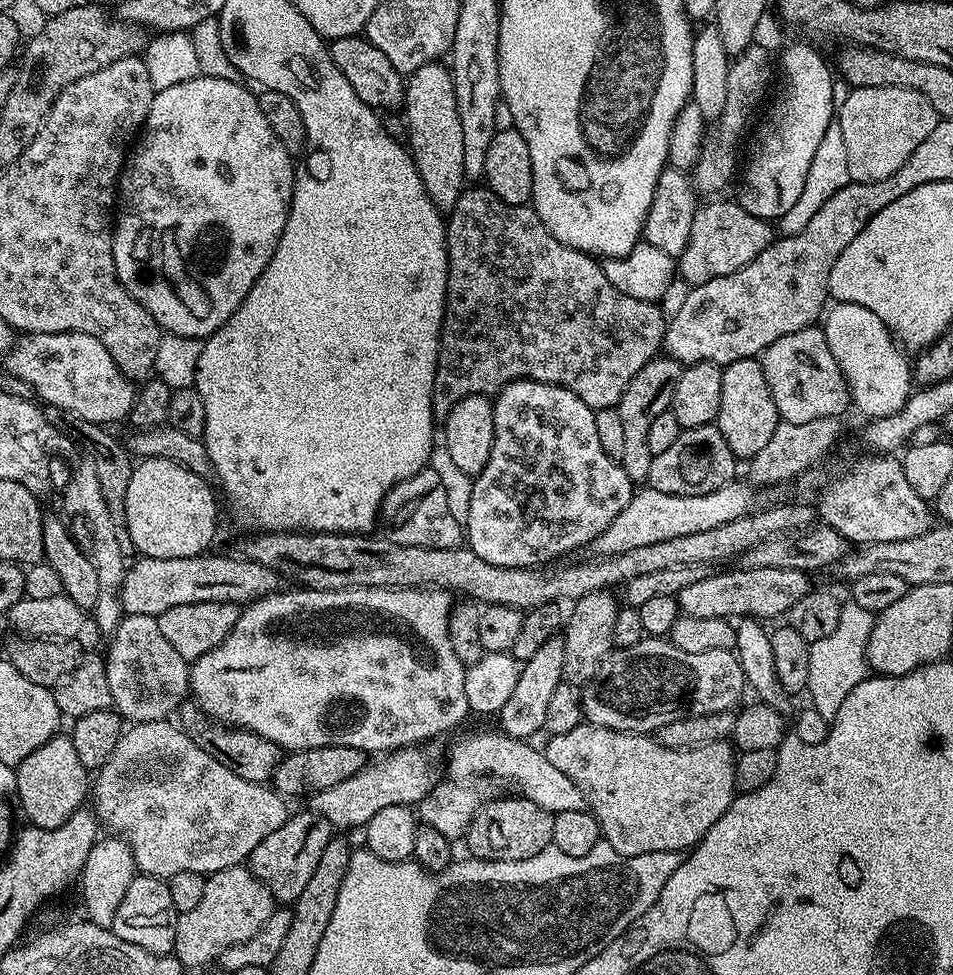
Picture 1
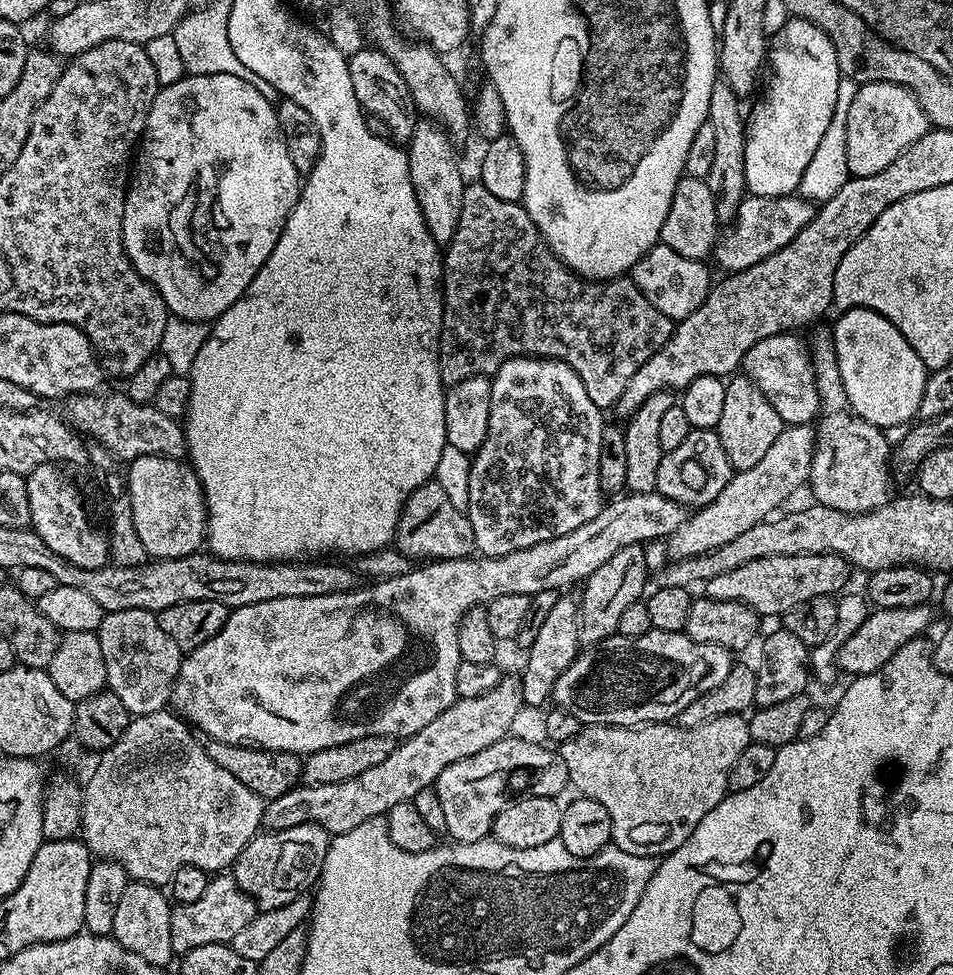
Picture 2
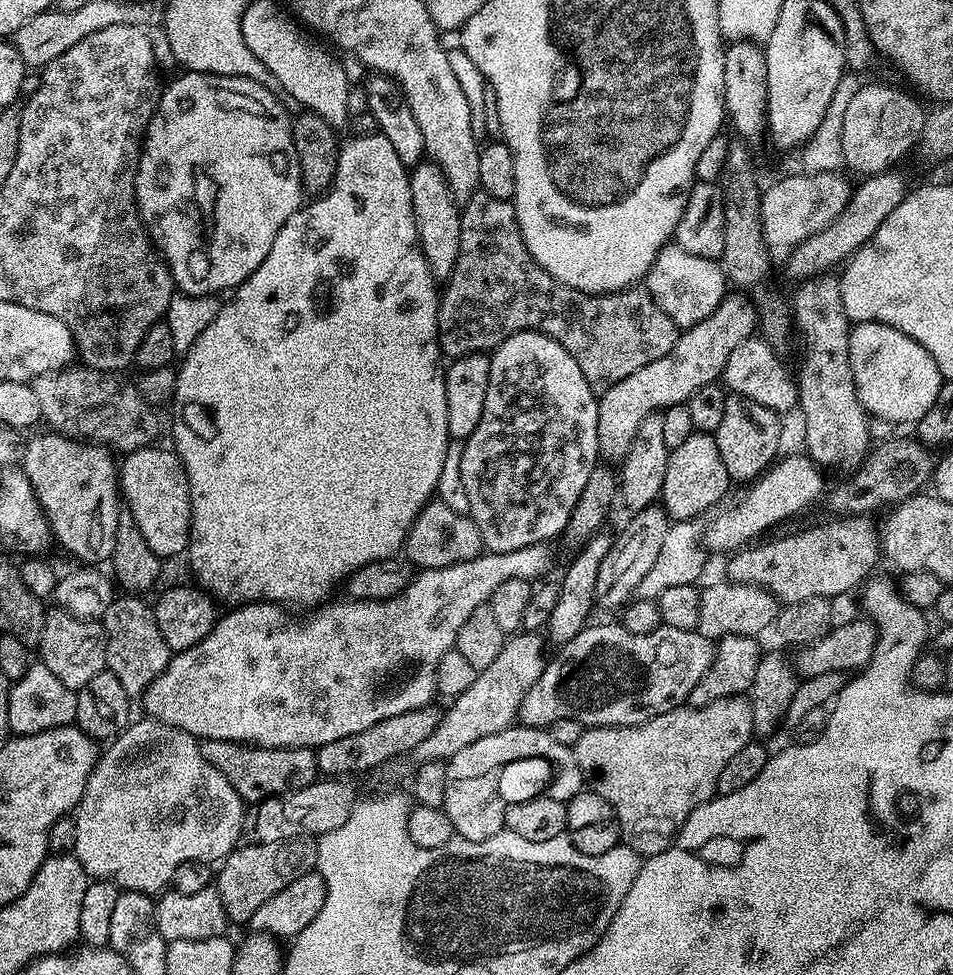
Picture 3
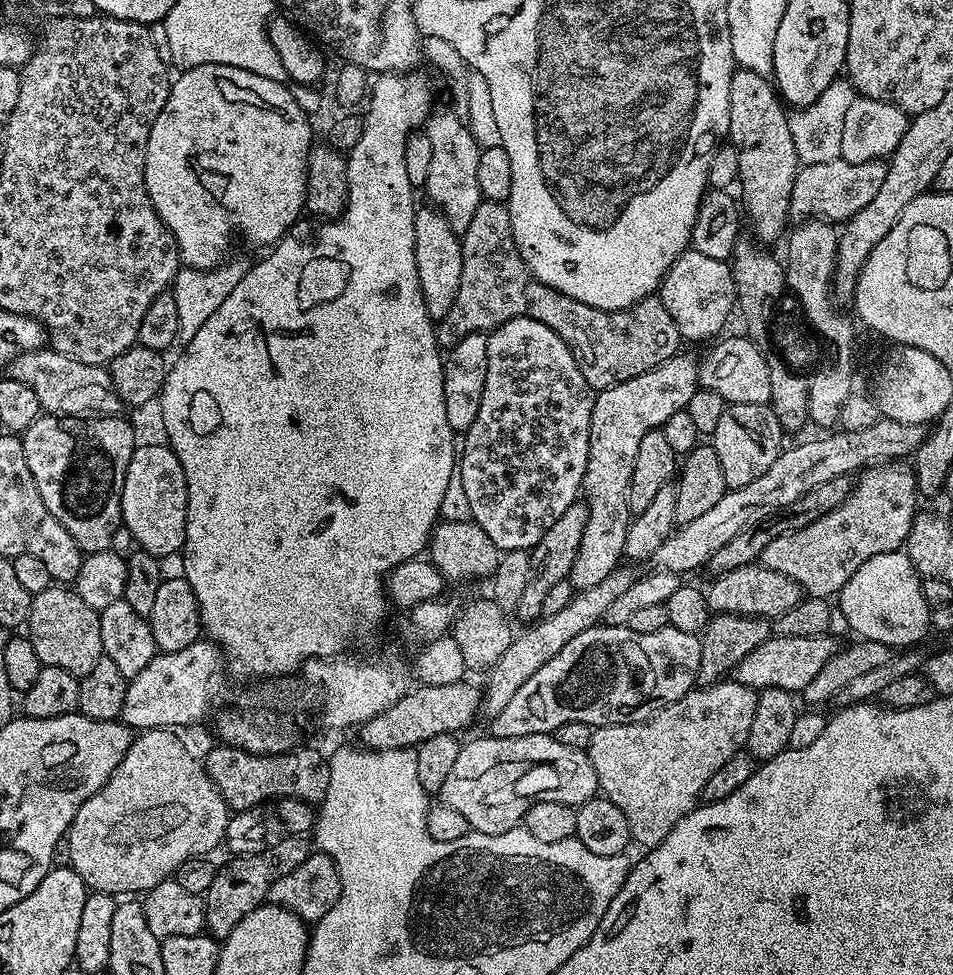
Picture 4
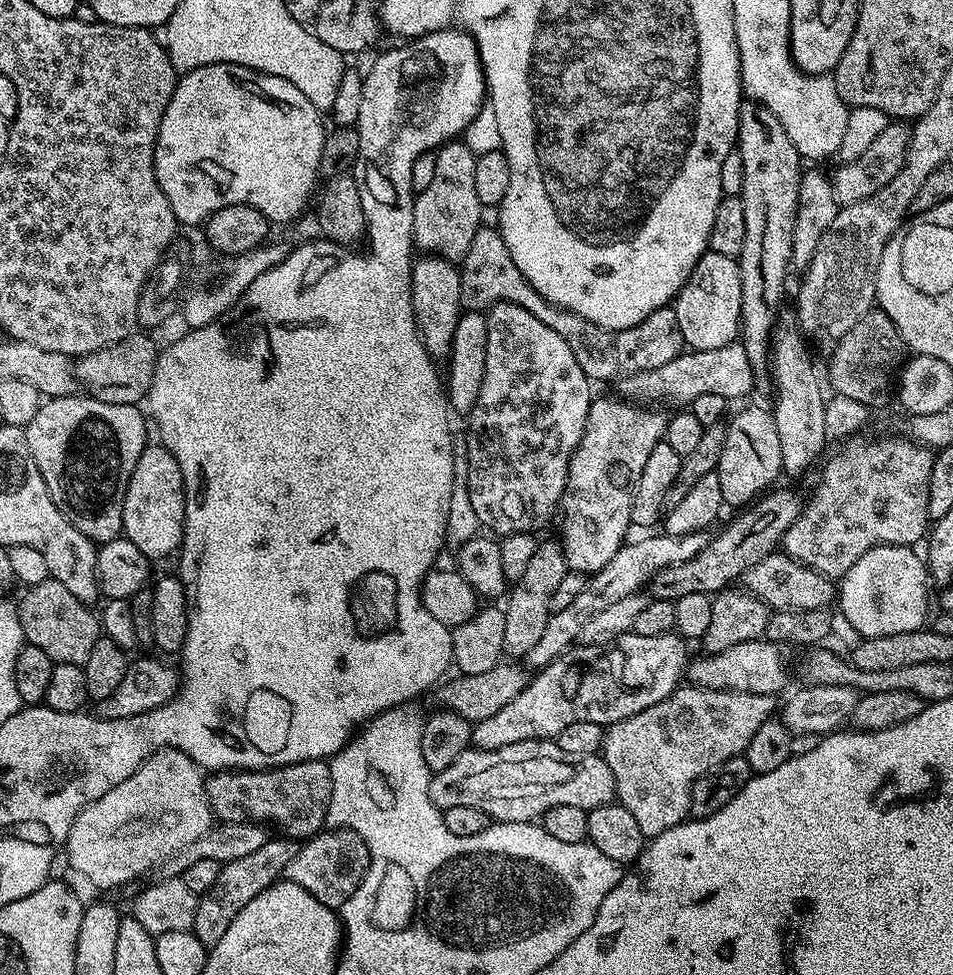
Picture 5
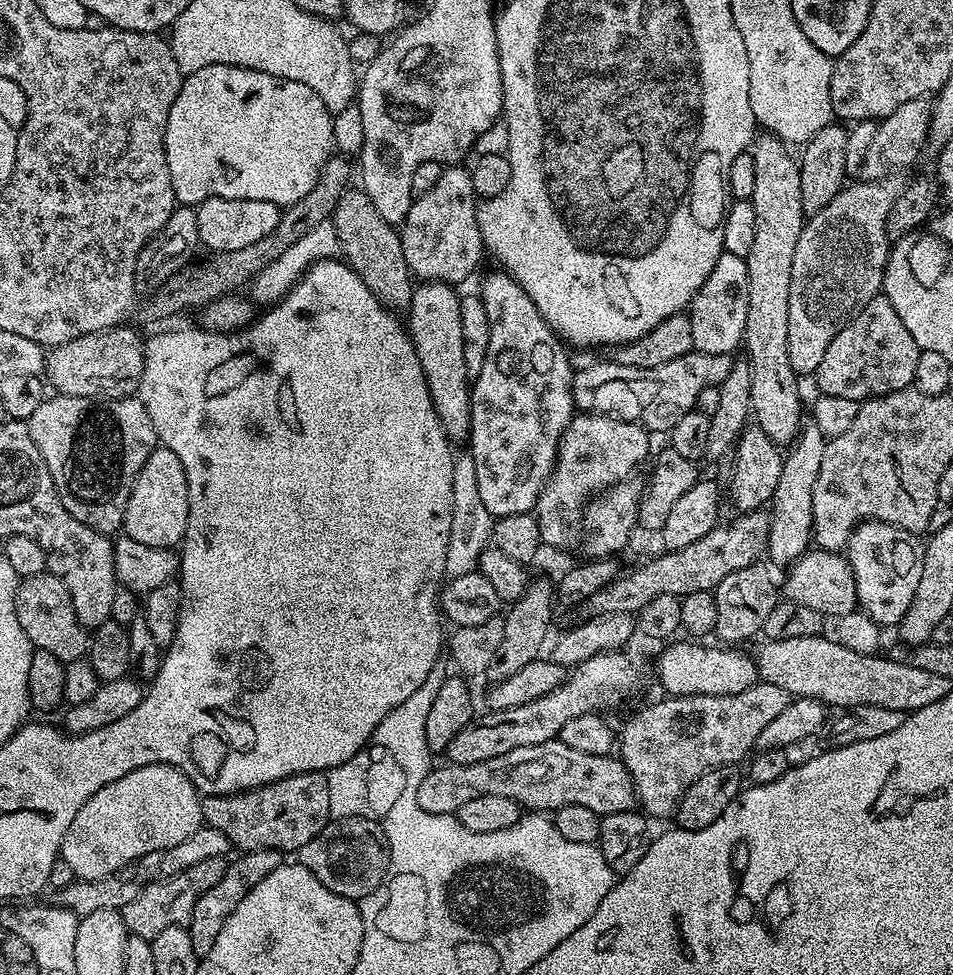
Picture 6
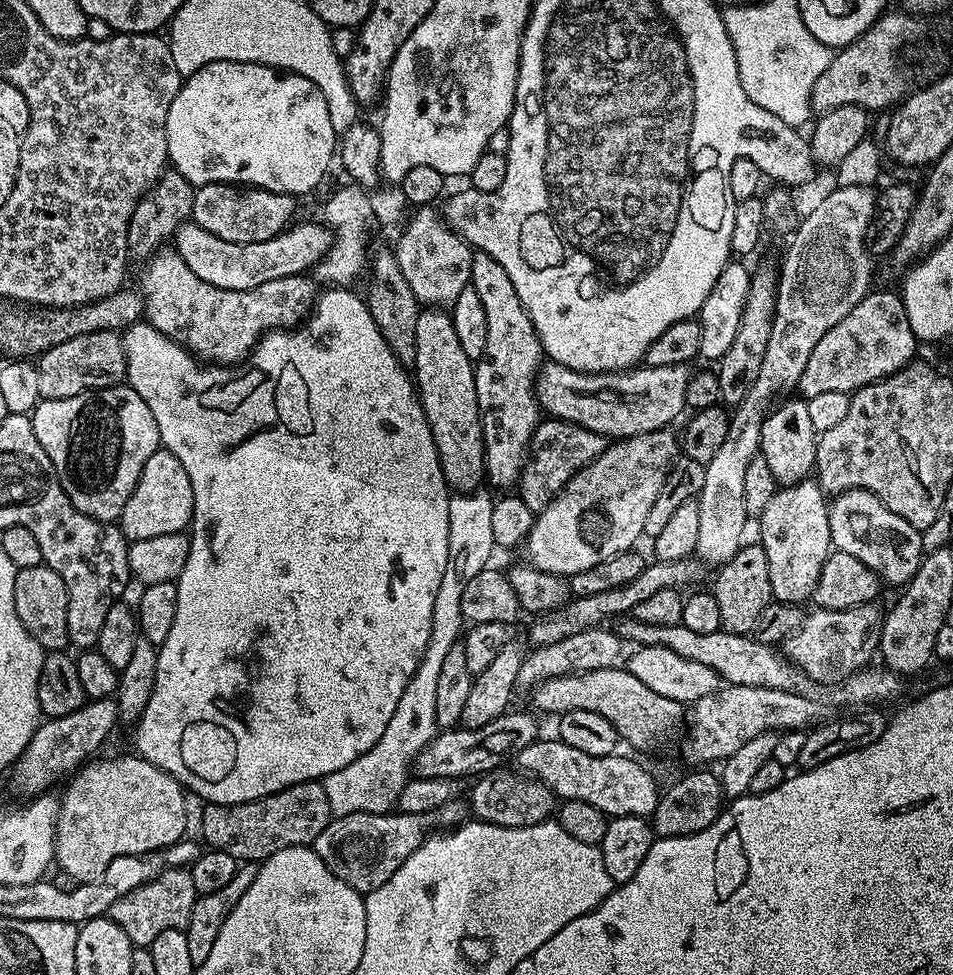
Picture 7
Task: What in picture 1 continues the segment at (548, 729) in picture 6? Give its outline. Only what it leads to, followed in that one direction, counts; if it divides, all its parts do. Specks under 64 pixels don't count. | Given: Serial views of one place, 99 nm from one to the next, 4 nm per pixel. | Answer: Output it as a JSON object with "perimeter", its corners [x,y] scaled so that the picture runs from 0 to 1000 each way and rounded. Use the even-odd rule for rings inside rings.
{"perimeter":[[[677,654],[660,665],[643,664],[621,696],[612,703],[609,724],[613,728],[613,738],[629,747],[684,753],[689,747],[697,747],[718,734],[740,734],[771,727],[778,721],[781,706],[783,710],[781,688],[771,668],[741,667],[738,671],[724,671],[721,667],[711,667],[700,654]]]}

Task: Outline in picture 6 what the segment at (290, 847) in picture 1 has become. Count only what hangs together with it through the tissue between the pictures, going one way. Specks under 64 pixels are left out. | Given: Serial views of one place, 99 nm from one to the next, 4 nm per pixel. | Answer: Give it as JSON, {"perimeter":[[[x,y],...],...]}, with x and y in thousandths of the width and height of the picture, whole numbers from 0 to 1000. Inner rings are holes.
{"perimeter":[[[286,870],[252,874],[249,879],[248,883],[244,881],[240,885],[232,903],[222,912],[209,916],[204,925],[204,937],[195,951],[199,958],[199,966],[204,966],[204,978],[211,983],[220,978],[233,950],[237,950],[237,942],[246,937],[246,929],[250,929],[250,925],[254,925],[254,921],[258,921],[258,917],[262,917],[262,913],[267,913],[267,909],[271,909],[271,905],[275,905],[279,896],[286,894],[296,885],[295,874]]]}

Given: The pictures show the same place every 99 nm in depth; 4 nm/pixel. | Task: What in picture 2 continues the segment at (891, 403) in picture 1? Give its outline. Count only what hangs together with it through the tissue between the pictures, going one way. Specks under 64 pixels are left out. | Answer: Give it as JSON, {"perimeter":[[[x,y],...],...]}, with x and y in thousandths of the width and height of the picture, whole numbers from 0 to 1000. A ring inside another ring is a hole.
{"perimeter":[[[890,316],[873,332],[873,350],[891,418],[925,441],[956,434],[964,424],[974,378],[945,339],[912,316]]]}

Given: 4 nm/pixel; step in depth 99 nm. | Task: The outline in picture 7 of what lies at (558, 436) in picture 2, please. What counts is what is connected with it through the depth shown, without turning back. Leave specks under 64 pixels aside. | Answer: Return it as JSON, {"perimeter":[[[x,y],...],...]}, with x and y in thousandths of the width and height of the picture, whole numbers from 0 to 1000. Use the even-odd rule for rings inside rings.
{"perimeter":[[[499,256],[493,273],[494,295],[502,297],[510,317],[510,359],[498,370],[499,403],[506,433],[508,454],[508,486],[511,495],[525,503],[537,503],[545,497],[556,467],[558,447],[569,430],[569,419],[562,410],[562,386],[572,368],[571,356],[562,342],[560,330],[535,289],[535,281],[514,261]]]}

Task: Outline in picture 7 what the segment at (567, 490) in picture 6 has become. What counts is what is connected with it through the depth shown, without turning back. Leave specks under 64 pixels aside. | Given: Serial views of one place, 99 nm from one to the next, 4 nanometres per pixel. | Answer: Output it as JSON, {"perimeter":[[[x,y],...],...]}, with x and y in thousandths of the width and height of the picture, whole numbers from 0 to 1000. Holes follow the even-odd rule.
{"perimeter":[[[568,430],[558,447],[554,474],[546,487],[544,508],[548,515],[552,515],[560,527],[577,519],[579,512],[592,502],[594,494],[598,494],[600,487],[623,474],[623,470],[634,465],[635,458],[635,448],[623,445],[623,441],[615,441],[593,431]]]}

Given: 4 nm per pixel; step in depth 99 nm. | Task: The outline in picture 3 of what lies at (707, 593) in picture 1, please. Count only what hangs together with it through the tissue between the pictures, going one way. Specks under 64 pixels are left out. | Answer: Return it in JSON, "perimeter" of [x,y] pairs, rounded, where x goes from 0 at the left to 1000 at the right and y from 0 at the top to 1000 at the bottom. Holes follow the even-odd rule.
{"perimeter":[[[911,527],[875,531],[871,537],[863,537],[833,550],[803,553],[797,556],[803,558],[782,560],[763,571],[763,594],[769,599],[790,599],[802,603],[820,621],[894,607],[920,586],[919,577],[925,574],[921,537],[915,532]]]}

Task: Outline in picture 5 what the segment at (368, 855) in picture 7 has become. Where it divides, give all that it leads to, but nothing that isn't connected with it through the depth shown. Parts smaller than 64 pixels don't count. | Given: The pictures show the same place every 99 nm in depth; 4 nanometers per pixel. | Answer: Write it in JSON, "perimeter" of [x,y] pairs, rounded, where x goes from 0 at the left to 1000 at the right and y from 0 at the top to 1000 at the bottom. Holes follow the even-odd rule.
{"perimeter":[[[365,849],[338,851],[327,861],[315,866],[313,876],[308,876],[308,884],[300,888],[297,902],[308,905],[317,909],[317,913],[329,917],[329,921],[334,921],[338,929],[356,933],[371,917],[387,885],[386,870],[377,855]]]}

